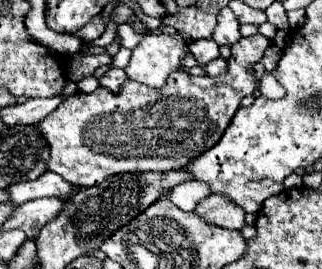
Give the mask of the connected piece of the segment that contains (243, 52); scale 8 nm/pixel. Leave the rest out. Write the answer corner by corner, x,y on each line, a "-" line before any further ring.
260,32
250,38
240,38
230,50
232,56
228,58
228,70
216,78
212,76
190,76
182,70
176,70
168,76
168,82
154,90
132,80
126,80
118,92
98,86
94,92
76,92
66,96
56,112
42,118
36,128
46,140
50,148
48,170
60,174
72,186
96,186
104,182
112,174
120,172
164,172
164,170
180,170
190,160
212,148
224,134
226,126
230,124
232,116
240,108
244,96
254,94
256,78
248,74
248,68
262,60
264,50
270,46
270,40

